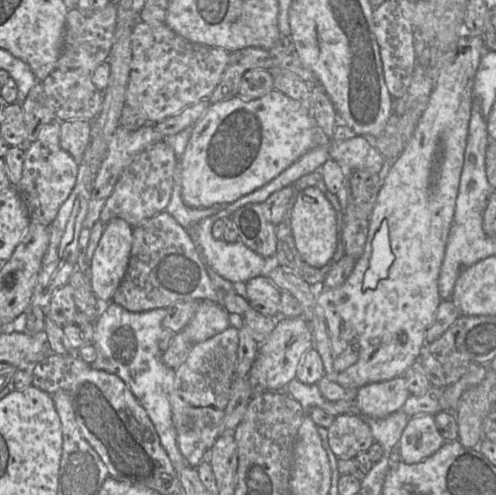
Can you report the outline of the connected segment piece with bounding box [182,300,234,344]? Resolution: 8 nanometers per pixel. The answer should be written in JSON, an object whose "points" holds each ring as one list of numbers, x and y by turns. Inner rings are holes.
{"points":[[202,300,182,331,196,344,223,332,233,323,234,319,220,305,210,300]]}

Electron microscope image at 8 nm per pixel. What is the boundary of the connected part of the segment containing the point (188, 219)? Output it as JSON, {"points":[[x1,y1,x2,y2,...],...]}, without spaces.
{"points":[[178,160,174,172,174,182,171,198,165,211,167,211,183,228,188,230,191,237,192,229,204,218,214,215,229,204,215,204,208,208,192,208,187,206,181,195,181,164]]}

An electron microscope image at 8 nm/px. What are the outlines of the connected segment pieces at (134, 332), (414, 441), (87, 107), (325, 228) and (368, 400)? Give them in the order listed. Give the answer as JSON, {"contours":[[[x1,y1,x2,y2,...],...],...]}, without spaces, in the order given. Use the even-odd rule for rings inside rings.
{"contours":[[[110,301,104,304,94,322,93,345,97,357,90,365,121,378,131,389,140,404,145,408,166,450,178,476,188,465,177,444,177,434,172,422,170,395,174,388,175,369,162,361,158,340,163,330,162,321,167,309,157,308,144,312,131,312]],[[418,414,409,419,399,442,399,451,402,462,406,464,419,463,436,453,446,442,439,433,434,415]],[[54,69,41,81,48,105,59,121,90,120,99,114,103,92,83,69]],[[307,187,300,192,293,207,291,228,296,247,307,264,322,267,331,260,337,248,336,211,320,189]],[[403,376,358,389,355,407,360,416,385,418,401,410,410,396]]]}

